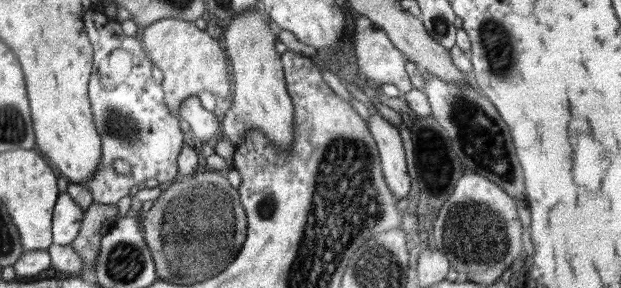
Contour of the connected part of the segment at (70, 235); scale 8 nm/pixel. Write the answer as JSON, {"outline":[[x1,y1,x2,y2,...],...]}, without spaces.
{"outline":[[60,193,52,214,52,243,70,245,79,234,84,212,66,193]]}

